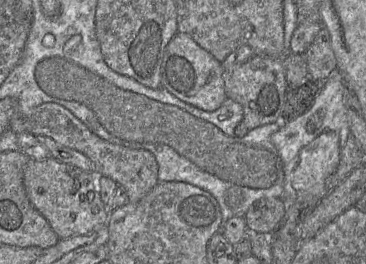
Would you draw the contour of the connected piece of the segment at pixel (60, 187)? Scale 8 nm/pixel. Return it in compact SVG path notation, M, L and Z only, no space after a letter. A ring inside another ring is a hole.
M49 157L41 161L30 159L24 169L23 183L31 204L45 217L60 240L89 234L107 224L110 213L100 199L97 177L99 176L92 171L86 172Z

